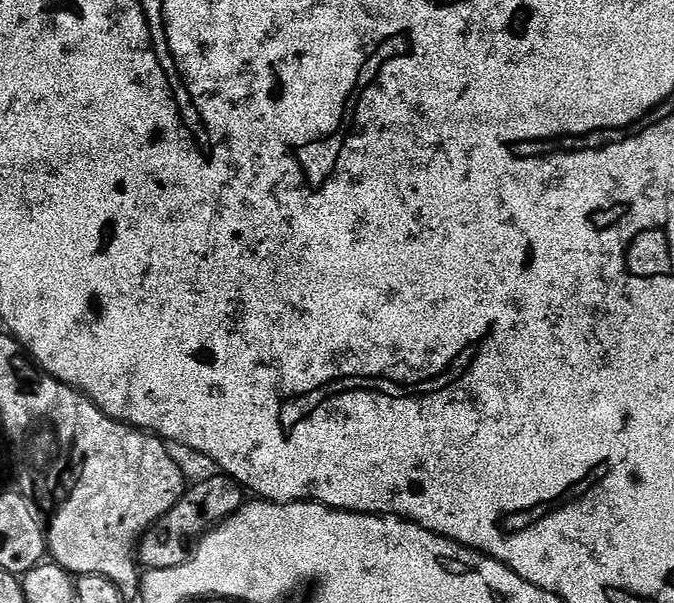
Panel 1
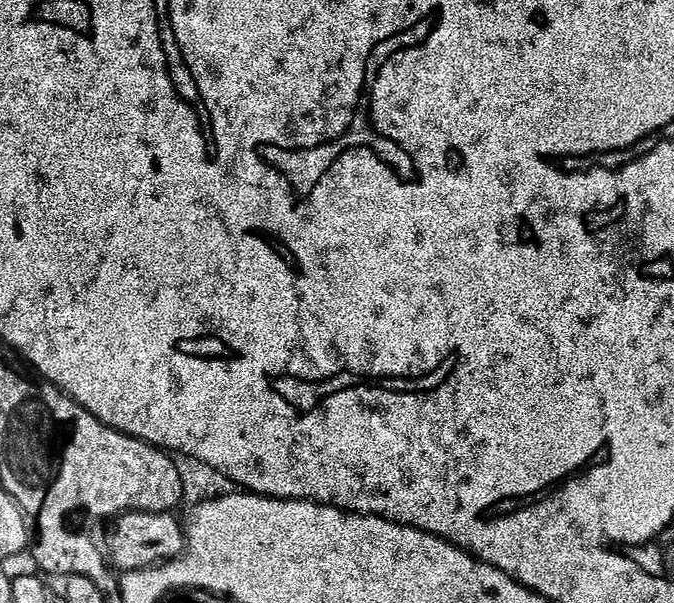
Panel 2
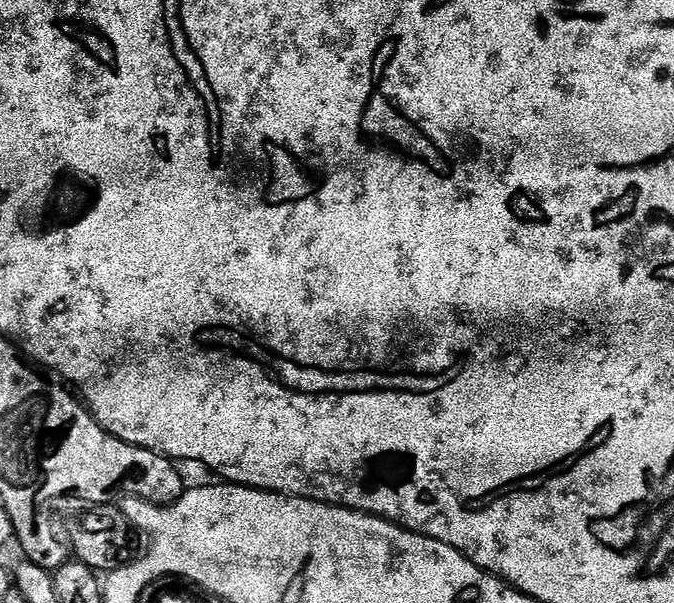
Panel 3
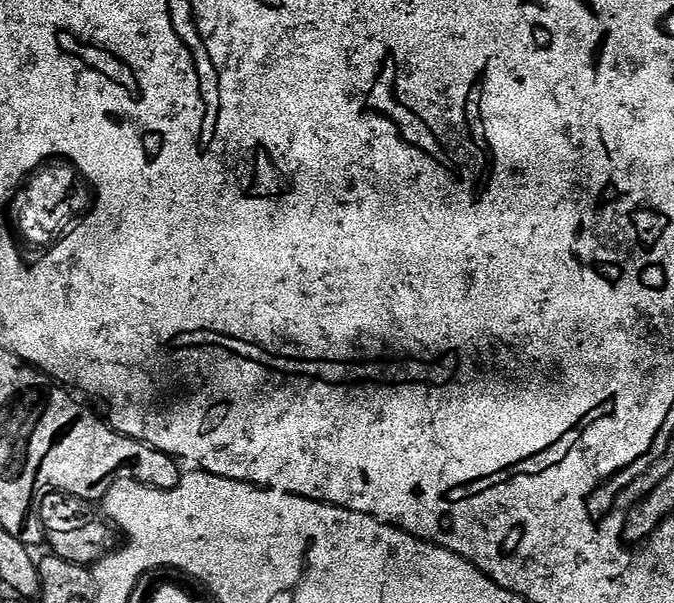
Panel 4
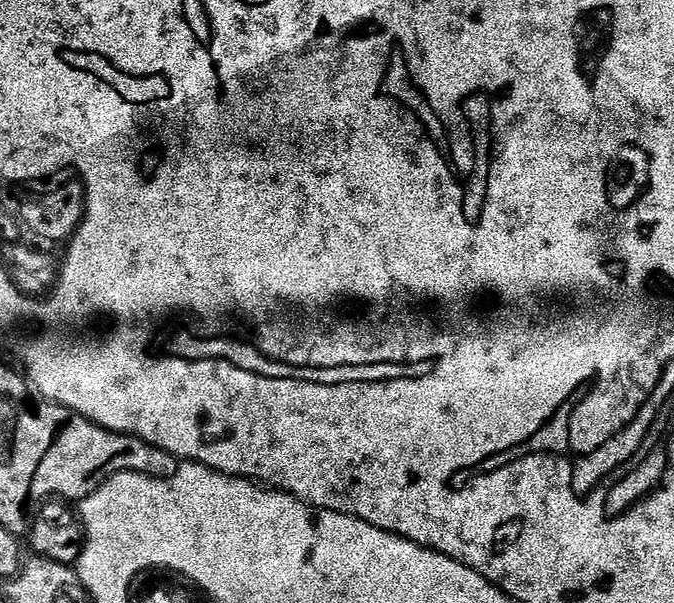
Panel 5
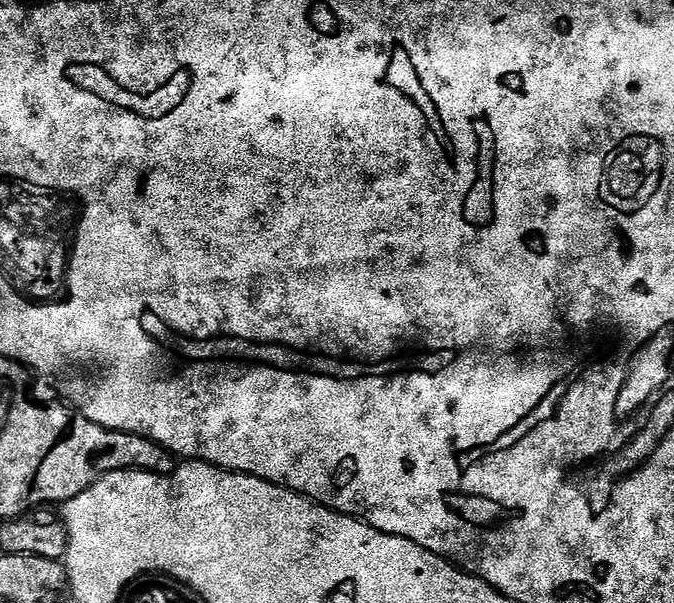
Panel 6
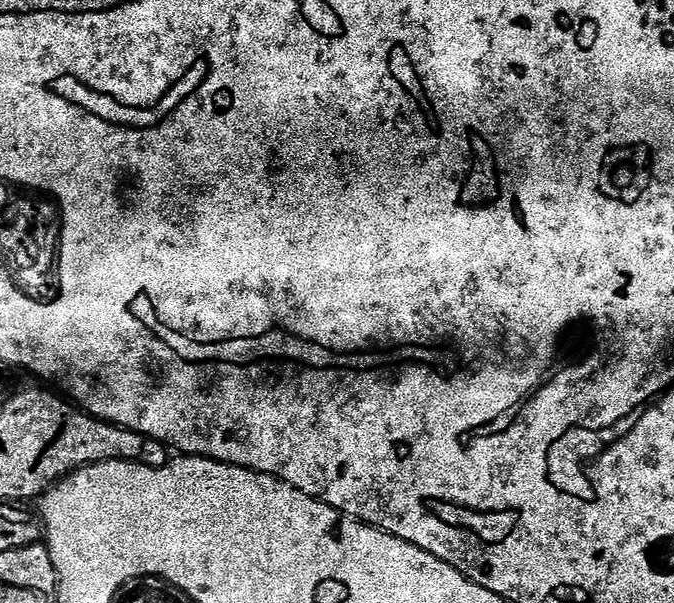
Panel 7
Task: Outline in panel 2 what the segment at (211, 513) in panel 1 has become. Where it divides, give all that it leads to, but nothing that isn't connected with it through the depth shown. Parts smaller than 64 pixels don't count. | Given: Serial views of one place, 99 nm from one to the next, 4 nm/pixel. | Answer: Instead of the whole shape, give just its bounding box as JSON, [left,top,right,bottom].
[106,512,188,574]

